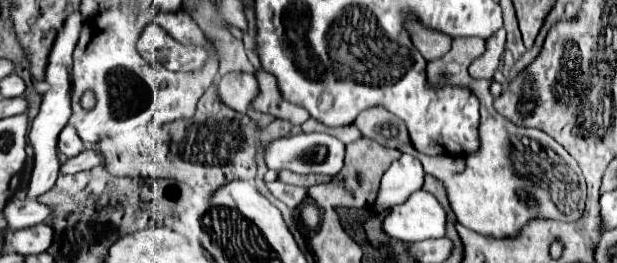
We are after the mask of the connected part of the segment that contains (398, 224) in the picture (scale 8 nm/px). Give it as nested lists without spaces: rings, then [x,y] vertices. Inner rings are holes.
[[[416,191],[414,195],[410,195],[410,199],[406,203],[392,207],[392,213],[384,219],[384,231],[390,237],[396,237],[404,243],[416,243],[416,241],[424,241],[424,239],[444,237],[446,235],[446,219],[448,219],[446,209],[436,201],[436,197],[432,193]]]

